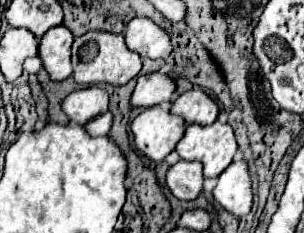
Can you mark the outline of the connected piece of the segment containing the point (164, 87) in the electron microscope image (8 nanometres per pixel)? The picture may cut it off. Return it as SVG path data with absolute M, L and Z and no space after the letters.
M152 72L152 74L138 78L130 104L134 108L150 108L160 102L168 102L172 92L174 92L174 82L168 76Z

